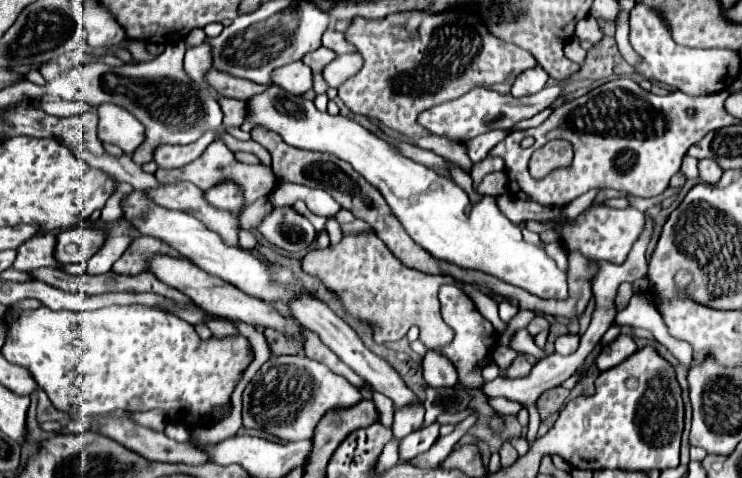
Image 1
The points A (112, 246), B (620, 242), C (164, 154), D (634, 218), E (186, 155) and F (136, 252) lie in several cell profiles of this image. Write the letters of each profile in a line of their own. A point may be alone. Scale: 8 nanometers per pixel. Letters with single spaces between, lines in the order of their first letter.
A
B D
C E
F

